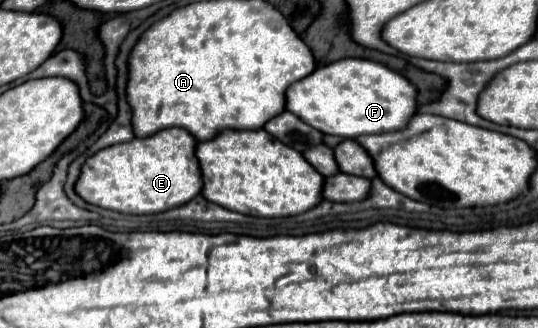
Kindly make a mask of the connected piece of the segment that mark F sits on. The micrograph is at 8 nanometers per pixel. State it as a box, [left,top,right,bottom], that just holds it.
[286,59,418,139]

